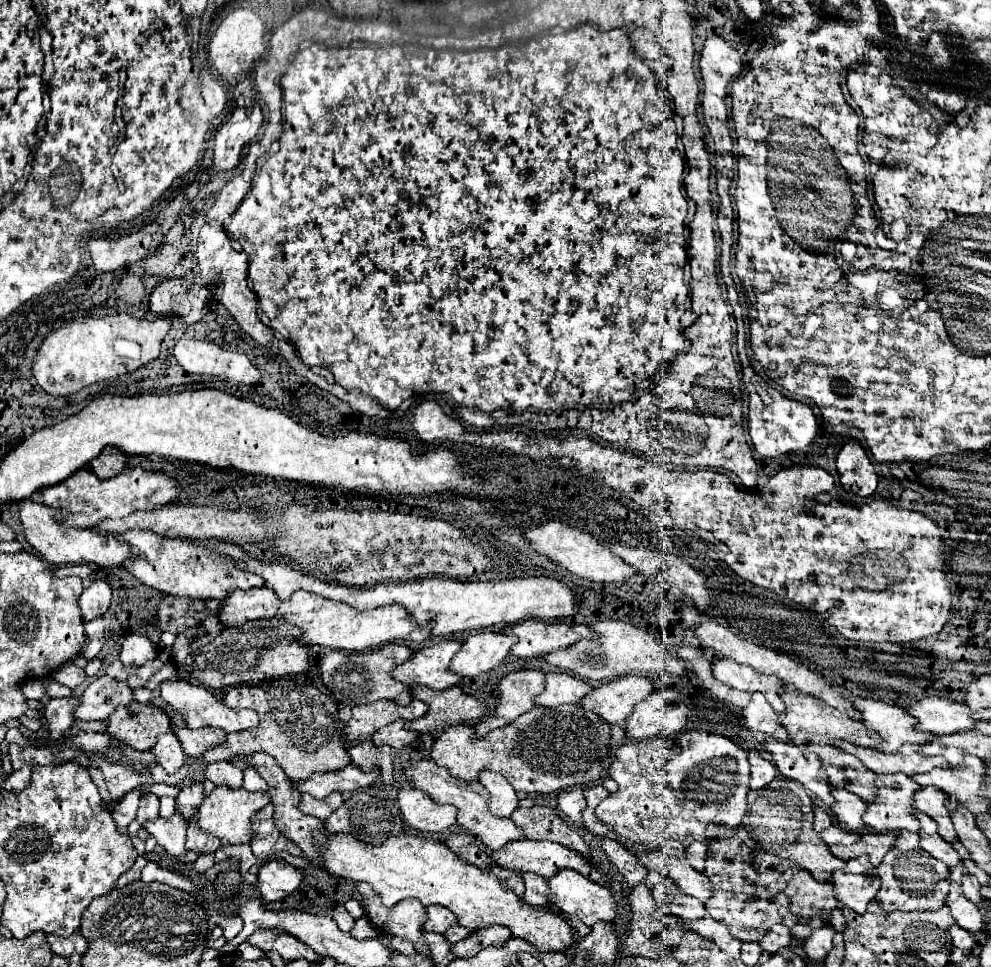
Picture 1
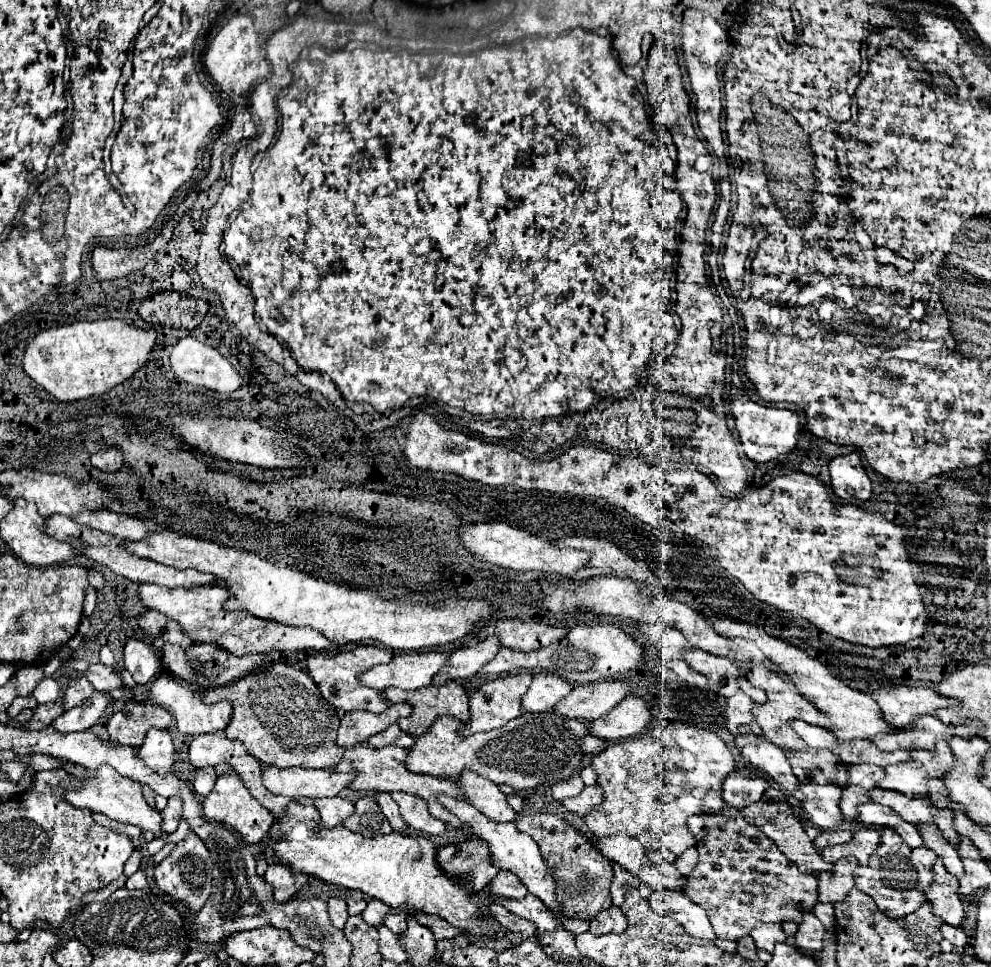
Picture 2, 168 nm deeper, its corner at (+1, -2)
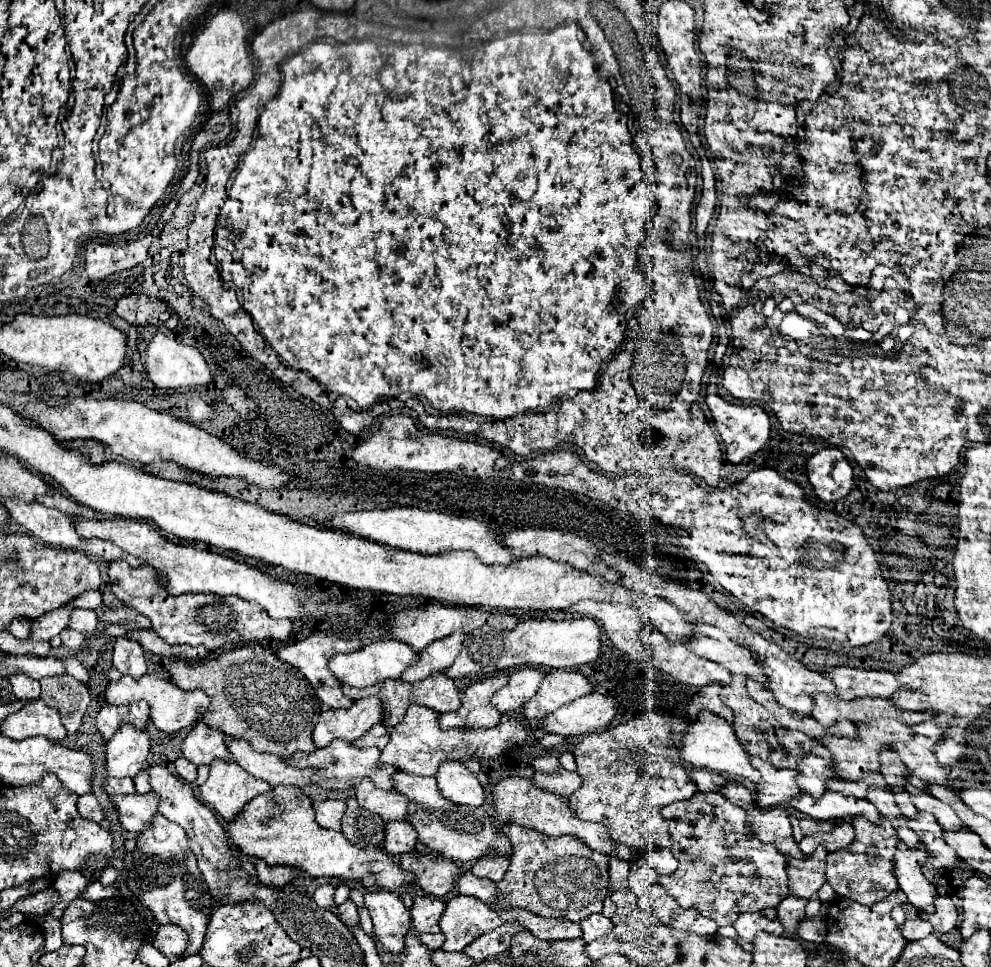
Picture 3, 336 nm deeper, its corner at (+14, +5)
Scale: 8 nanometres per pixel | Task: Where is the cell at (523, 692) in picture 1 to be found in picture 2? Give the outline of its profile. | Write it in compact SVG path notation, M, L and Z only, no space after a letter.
M519 673L481 685L479 691L469 699L471 721L463 725L461 735L469 737L491 731L519 717L523 713L521 699L529 689L531 679L531 673Z

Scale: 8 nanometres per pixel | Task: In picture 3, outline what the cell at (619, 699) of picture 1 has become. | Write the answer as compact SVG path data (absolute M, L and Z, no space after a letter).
M550 670L536 696L530 698L522 706L522 714L528 720L542 720L548 714L552 714L556 708L564 706L566 702L572 702L580 696L586 696L592 692L592 684L588 682L586 676L580 672L570 672L570 670Z

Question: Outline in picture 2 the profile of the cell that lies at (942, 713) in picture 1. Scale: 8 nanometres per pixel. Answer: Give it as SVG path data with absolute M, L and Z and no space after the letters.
M929 687L883 689L873 693L873 699L881 707L885 719L889 719L889 723L899 729L909 727L923 715L935 715L947 703L947 697L935 693Z

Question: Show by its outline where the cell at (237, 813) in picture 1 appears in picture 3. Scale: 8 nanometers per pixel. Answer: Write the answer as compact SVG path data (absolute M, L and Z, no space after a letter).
M214 760L210 764L210 776L200 786L200 800L216 810L226 822L234 820L236 814L258 794L268 792L272 786L264 780L256 780L244 772L236 762Z

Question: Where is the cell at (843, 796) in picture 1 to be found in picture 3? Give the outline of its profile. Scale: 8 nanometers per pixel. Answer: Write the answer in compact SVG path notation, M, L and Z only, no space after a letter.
M750 756L752 766L762 774L762 780L756 784L758 792L758 804L762 808L772 808L782 802L788 802L800 788L796 788L796 770L788 768L776 768L768 764L766 760L760 760L758 756Z

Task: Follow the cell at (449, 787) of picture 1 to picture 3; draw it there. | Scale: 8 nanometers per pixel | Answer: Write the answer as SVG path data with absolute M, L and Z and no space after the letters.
M332 740L332 744L328 744L326 748L318 748L312 754L294 754L286 760L288 766L298 766L298 768L314 768L316 774L312 776L312 782L322 786L322 788L330 788L330 790L348 790L354 788L362 778L370 778L374 782L374 786L382 788L382 790L392 790L392 772L396 772L390 764L388 766L380 766L378 764L378 748L356 748L348 742L342 740Z

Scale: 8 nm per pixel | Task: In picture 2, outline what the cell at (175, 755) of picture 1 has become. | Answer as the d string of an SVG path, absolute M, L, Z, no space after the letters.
M149 729L145 743L137 749L137 753L161 777L171 773L173 763L175 763L175 745L173 745L173 739L167 731Z

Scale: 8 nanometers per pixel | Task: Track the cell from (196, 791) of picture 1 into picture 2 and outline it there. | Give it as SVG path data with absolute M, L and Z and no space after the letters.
M169 797L169 803L167 807L161 811L163 815L163 827L165 831L173 833L181 821L181 809L183 809L183 803L181 803L181 797Z

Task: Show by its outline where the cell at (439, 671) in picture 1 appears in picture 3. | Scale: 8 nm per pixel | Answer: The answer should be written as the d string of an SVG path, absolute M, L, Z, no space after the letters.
M378 640L370 646L364 646L356 652L350 654L336 654L328 660L328 668L334 674L336 680L340 680L342 684L350 684L356 688L366 688L366 686L374 686L380 680L388 680L388 678L398 678L410 664L416 662L416 652L412 652L412 648L404 642L398 640Z

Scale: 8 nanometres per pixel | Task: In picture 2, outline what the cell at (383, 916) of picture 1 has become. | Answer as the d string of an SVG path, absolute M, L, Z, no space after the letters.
M389 913L389 915L385 915L383 923L393 933L403 933L407 929L407 917L409 917L409 913Z

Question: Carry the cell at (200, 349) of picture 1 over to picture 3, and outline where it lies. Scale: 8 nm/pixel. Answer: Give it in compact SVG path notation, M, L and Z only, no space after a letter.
M156 334L148 344L146 372L148 372L150 382L156 388L174 388L174 390L178 390L178 388L208 384L212 380L208 364L206 364L206 360L202 358L202 354L196 348L186 346L186 344L178 342L178 340L172 340L172 338L164 336L164 334Z

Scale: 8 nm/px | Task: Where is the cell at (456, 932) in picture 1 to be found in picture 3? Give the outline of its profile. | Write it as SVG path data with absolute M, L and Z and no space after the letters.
M438 932L438 934L420 934L420 940L424 946L428 946L430 950L438 950L442 944L444 944L444 936Z

